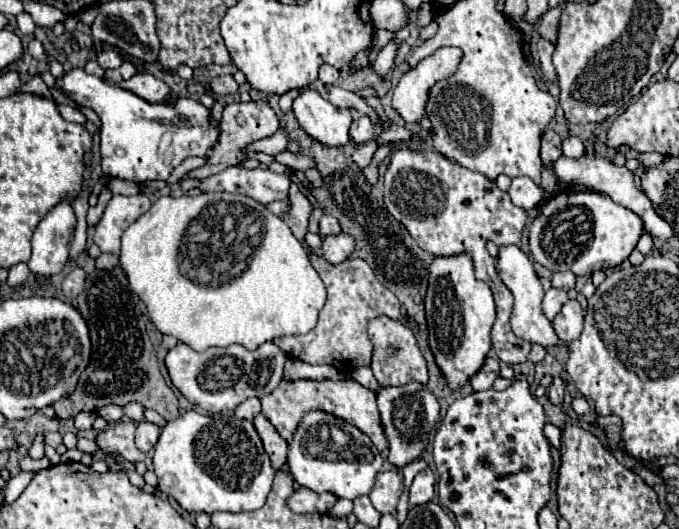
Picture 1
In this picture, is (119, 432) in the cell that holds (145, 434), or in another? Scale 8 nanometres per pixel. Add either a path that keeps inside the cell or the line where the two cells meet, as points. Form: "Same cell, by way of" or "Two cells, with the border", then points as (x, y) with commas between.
Two cells, with the border (137, 424), (137, 429), (135, 432), (135, 442), (138, 446), (138, 449), (140, 449), (140, 451), (143, 451), (145, 454)

